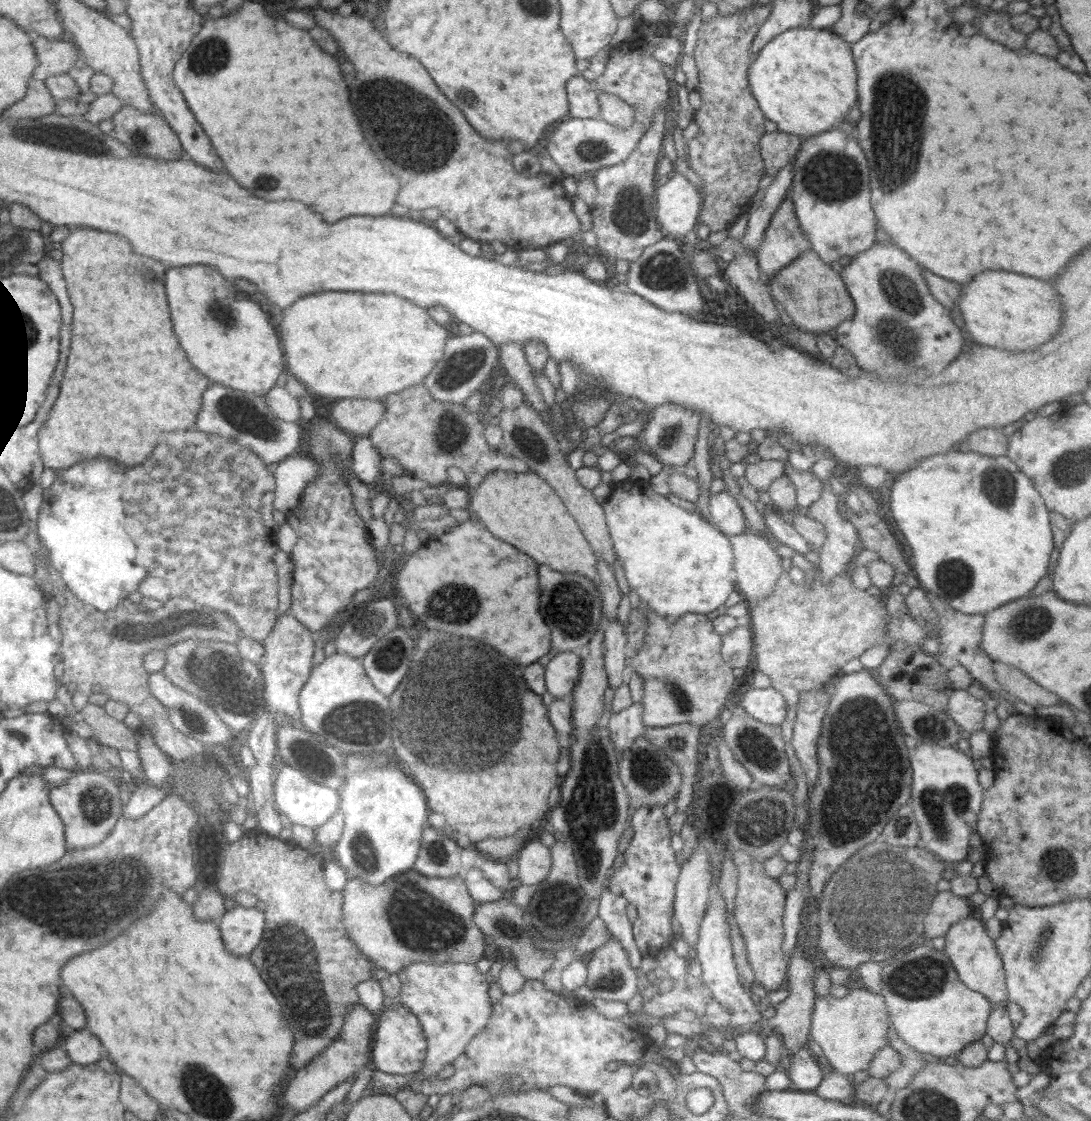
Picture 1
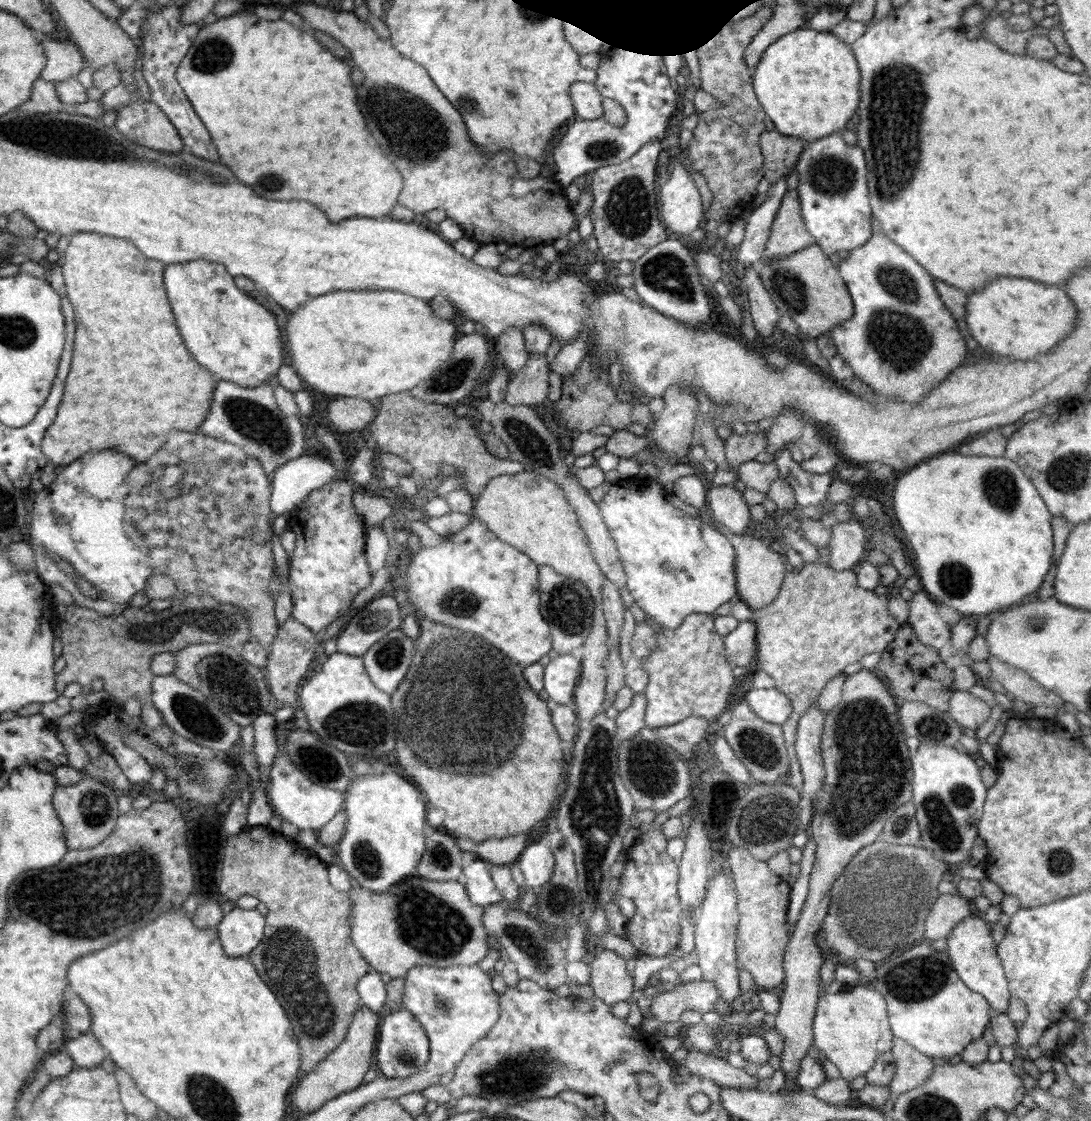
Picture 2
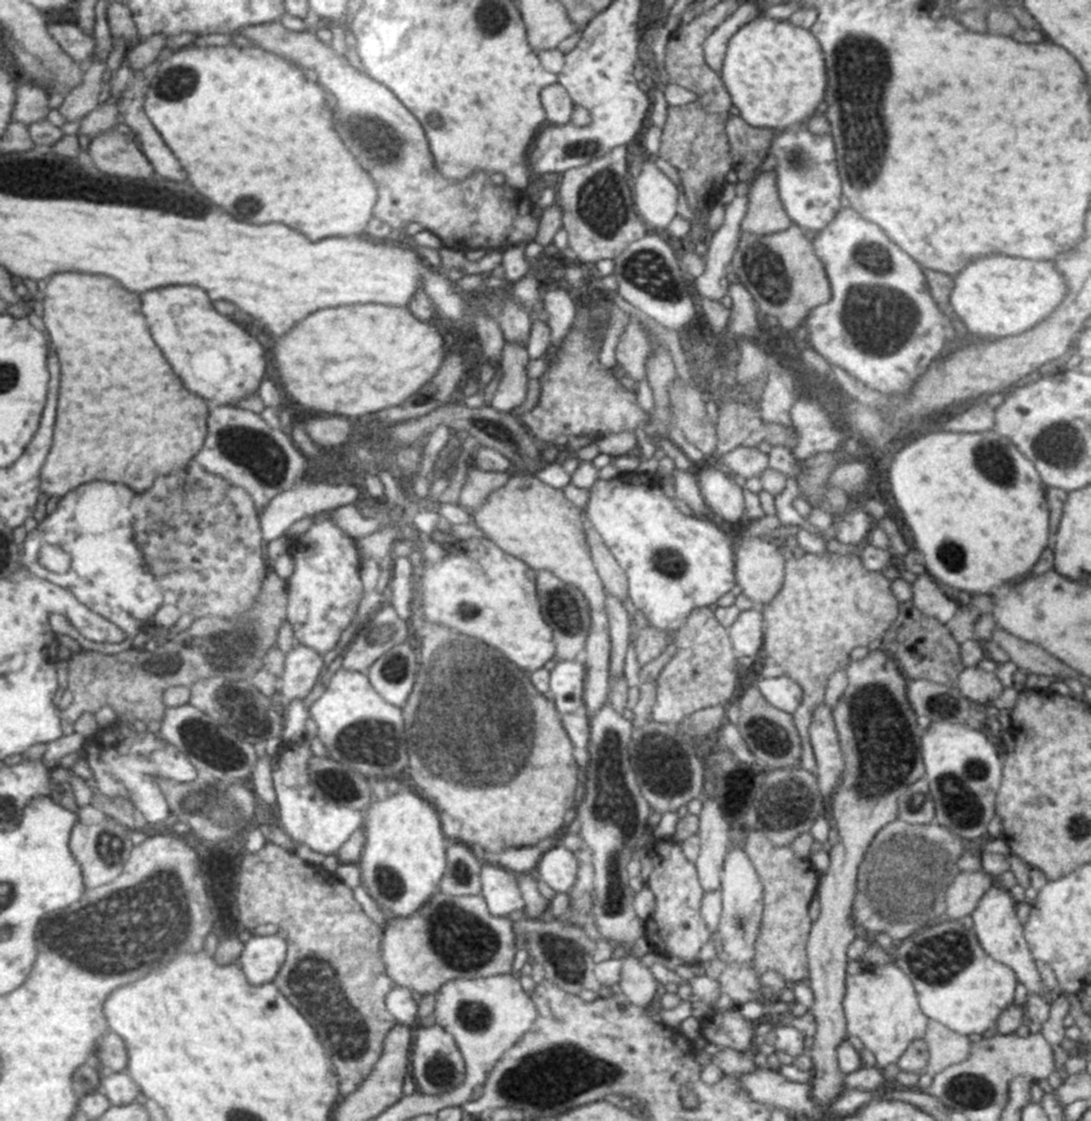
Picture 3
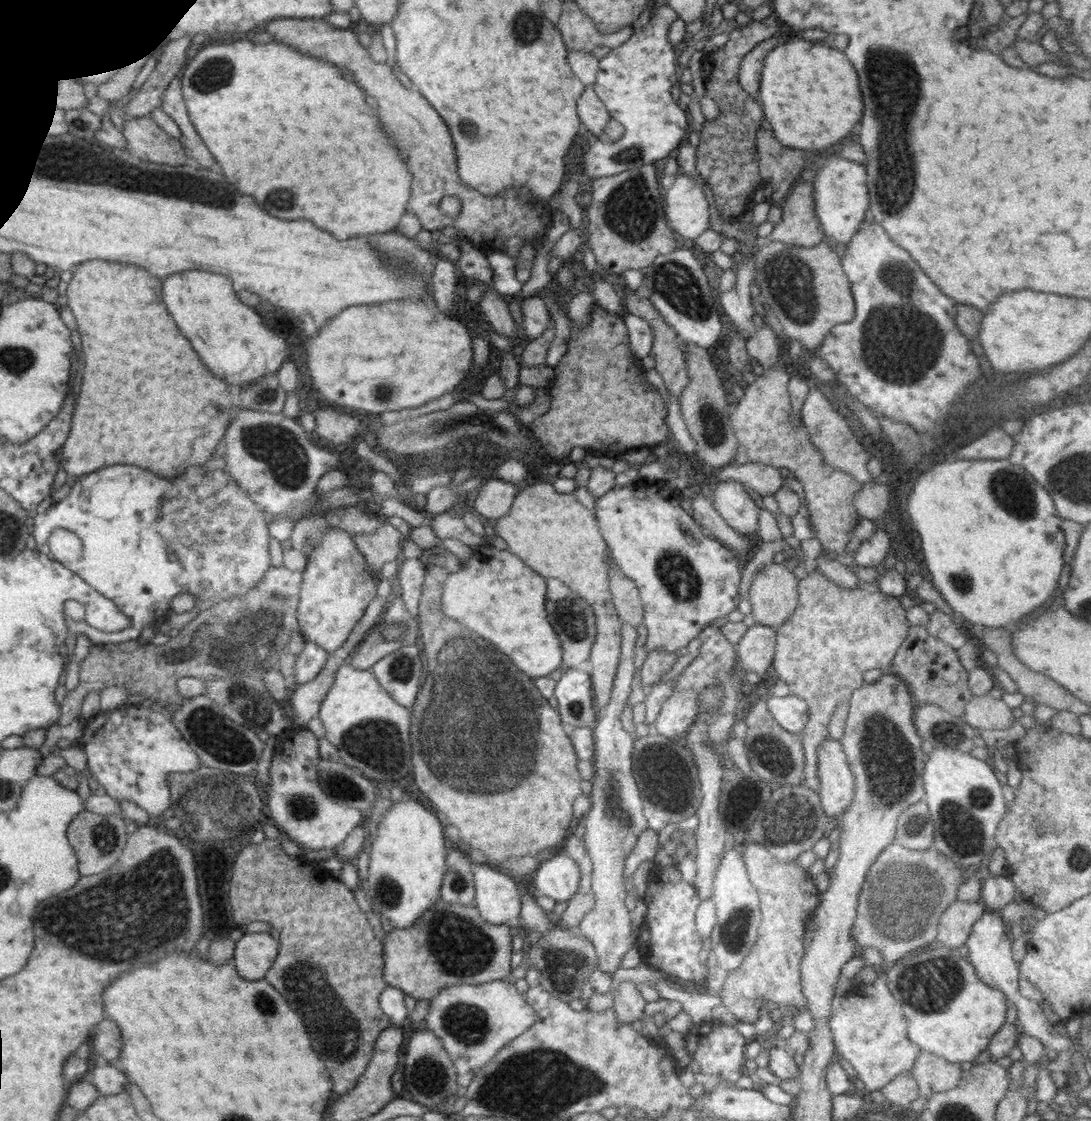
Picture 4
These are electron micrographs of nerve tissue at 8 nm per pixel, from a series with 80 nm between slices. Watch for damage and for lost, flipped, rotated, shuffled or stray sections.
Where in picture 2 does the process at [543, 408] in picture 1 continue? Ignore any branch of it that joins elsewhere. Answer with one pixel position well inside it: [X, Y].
[511, 346]

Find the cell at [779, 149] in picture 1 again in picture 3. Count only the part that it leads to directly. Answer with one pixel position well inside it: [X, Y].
[750, 146]

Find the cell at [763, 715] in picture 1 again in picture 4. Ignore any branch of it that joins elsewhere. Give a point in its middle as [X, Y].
[791, 713]

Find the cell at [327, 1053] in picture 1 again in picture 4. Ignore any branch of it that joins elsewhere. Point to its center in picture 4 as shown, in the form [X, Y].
[369, 1097]

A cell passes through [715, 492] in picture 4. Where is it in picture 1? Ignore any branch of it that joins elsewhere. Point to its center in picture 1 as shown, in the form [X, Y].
[725, 511]

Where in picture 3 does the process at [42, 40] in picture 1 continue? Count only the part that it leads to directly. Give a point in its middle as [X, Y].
[32, 102]

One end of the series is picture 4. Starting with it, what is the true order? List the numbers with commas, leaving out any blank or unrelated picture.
4, 3, 2, 1

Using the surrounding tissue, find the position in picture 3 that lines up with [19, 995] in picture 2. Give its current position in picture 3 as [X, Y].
[48, 1035]

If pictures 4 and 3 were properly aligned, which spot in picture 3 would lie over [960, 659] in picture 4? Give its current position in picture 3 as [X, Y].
[953, 632]

